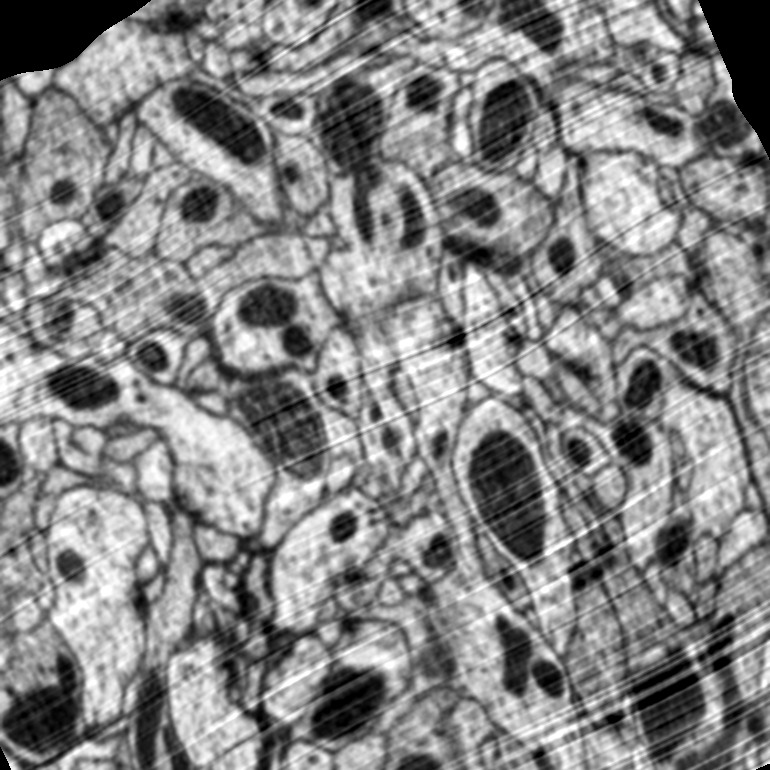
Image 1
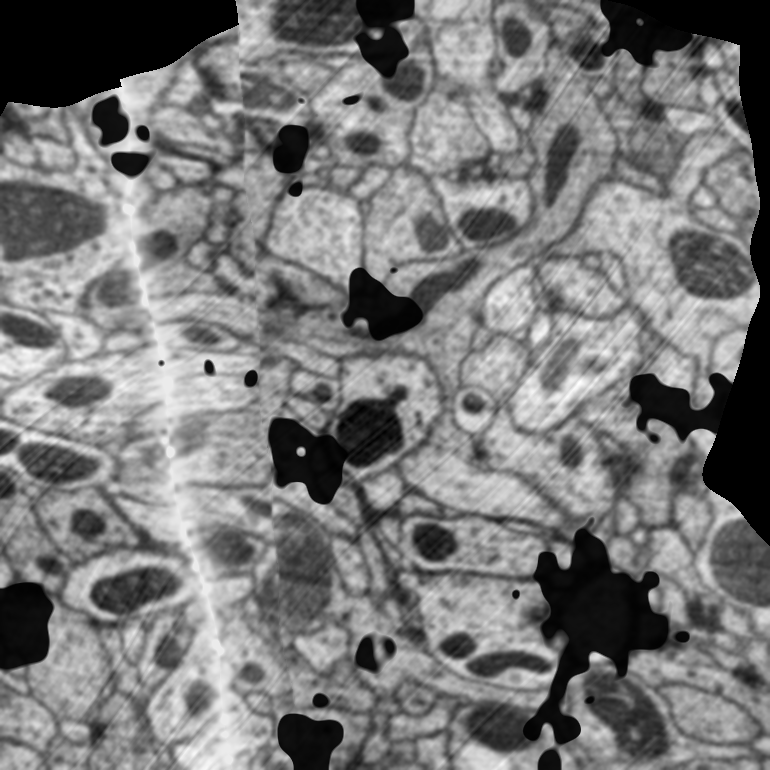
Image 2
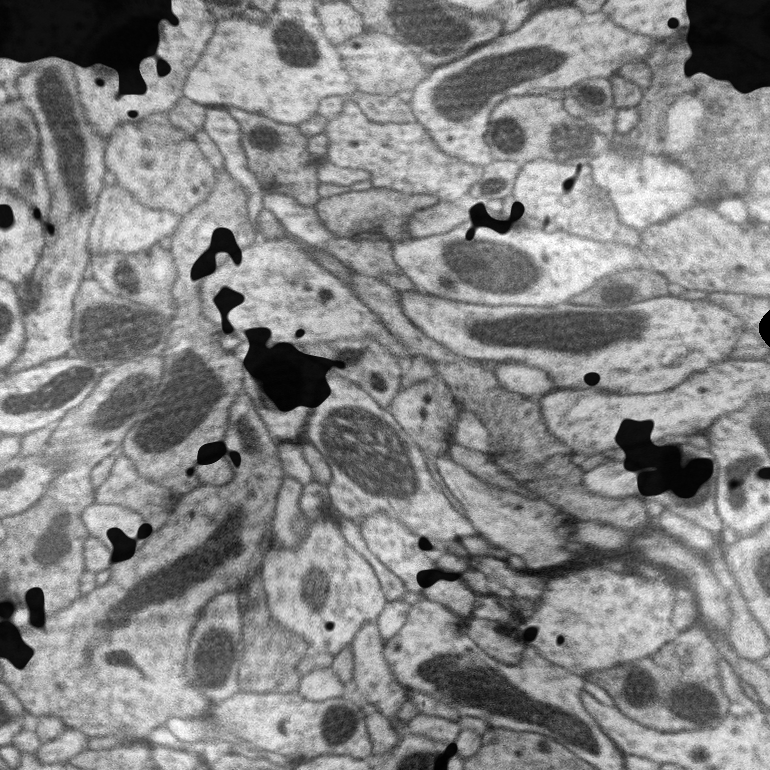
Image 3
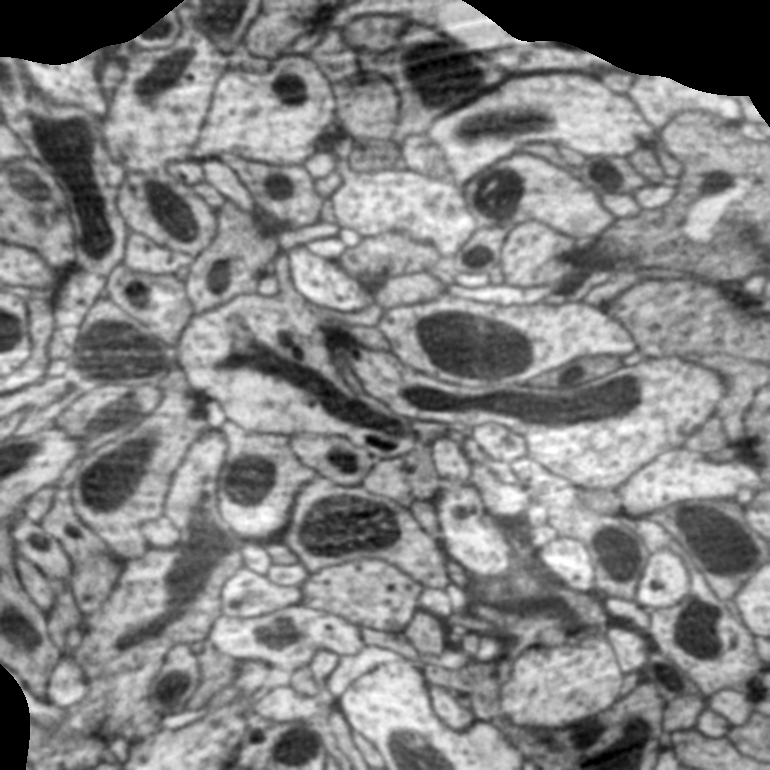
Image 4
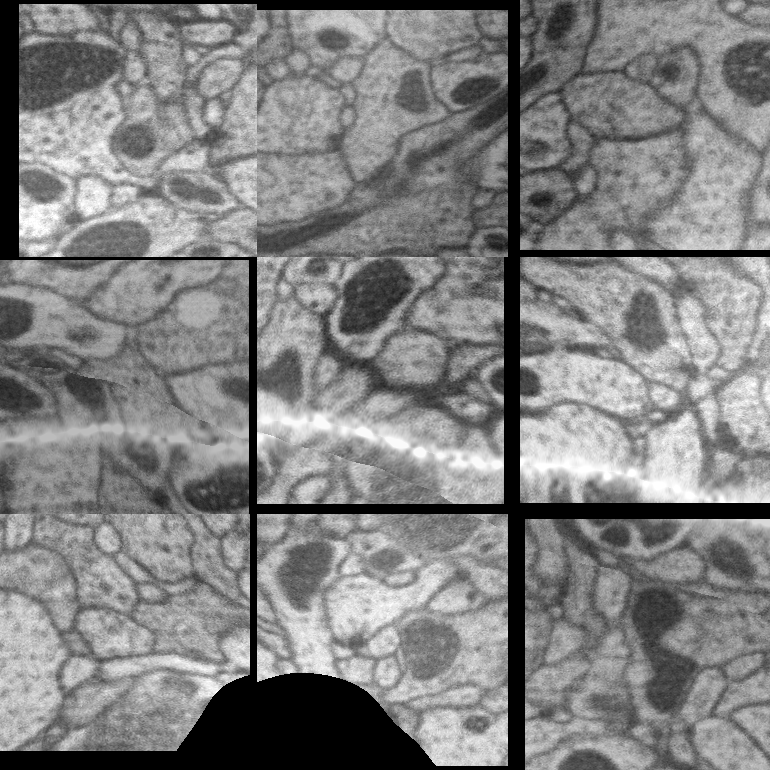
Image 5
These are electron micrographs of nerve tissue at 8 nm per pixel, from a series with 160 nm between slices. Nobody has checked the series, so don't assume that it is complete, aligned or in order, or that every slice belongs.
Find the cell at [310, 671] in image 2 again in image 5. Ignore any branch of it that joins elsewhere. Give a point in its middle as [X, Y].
[456, 597]

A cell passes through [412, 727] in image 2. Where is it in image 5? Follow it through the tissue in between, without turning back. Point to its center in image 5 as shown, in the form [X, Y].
[566, 640]

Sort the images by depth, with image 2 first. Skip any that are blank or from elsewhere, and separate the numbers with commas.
2, 5, 1, 4, 3

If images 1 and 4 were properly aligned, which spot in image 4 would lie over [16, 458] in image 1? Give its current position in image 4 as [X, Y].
[295, 733]

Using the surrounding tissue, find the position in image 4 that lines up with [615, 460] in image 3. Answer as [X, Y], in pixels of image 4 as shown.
[567, 538]

